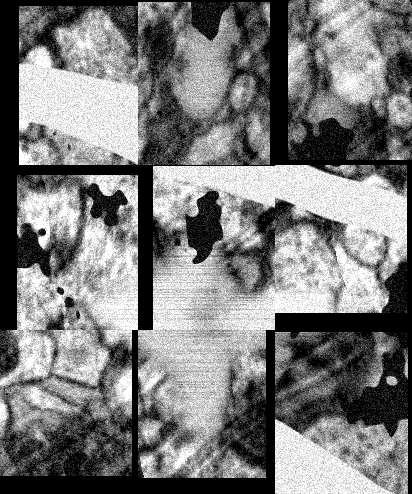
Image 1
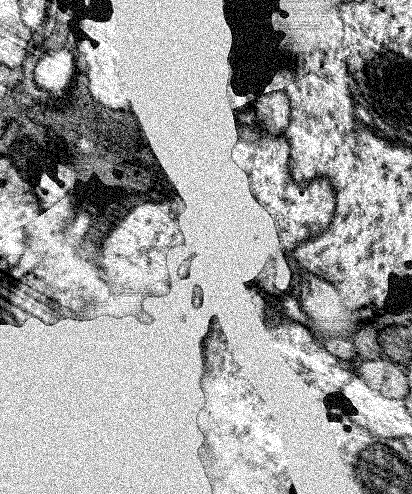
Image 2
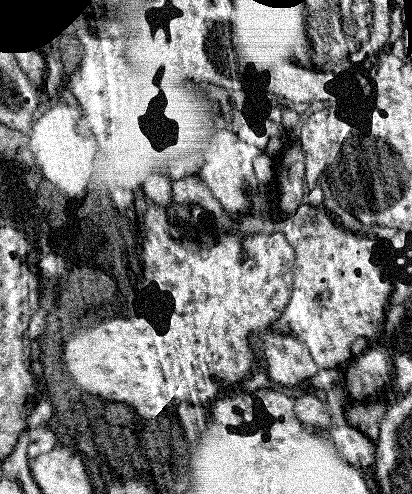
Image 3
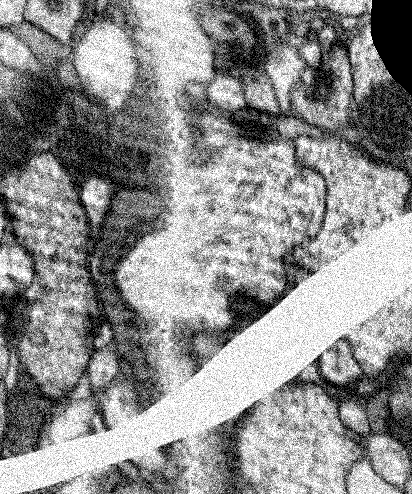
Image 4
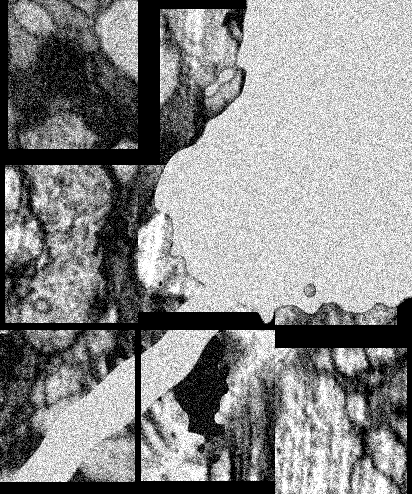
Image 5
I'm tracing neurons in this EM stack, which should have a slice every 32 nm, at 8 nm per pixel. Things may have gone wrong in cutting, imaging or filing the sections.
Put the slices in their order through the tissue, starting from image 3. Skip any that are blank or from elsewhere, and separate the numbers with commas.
3, 5, 4, 1, 2

